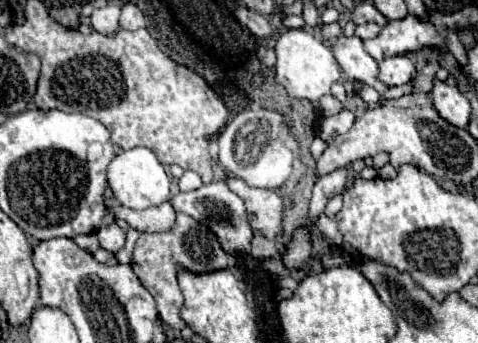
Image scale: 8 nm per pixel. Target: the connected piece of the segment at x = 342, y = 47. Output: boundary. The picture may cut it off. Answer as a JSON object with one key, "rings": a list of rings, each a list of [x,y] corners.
{"rings":[[[341,36],[337,40],[337,44],[333,46],[333,54],[349,80],[359,80],[359,82],[375,88],[385,100],[401,98],[405,94],[413,92],[413,82],[407,82],[405,86],[385,86],[377,78],[379,64],[365,52],[363,42],[357,36],[351,36],[351,38]]]}

